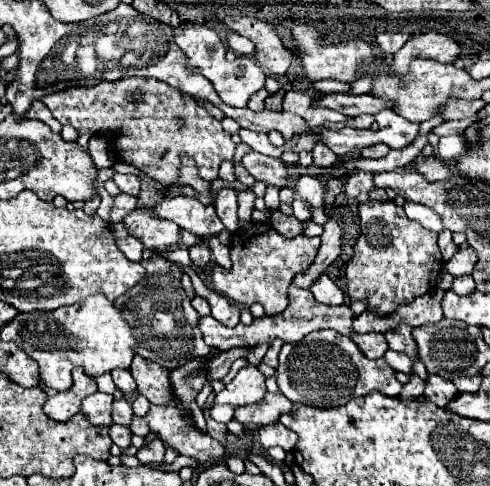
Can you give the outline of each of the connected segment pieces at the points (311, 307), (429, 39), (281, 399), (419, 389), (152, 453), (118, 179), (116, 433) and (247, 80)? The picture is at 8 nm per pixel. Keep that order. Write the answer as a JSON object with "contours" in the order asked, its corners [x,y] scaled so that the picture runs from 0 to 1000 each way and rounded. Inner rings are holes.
{"contours":[[[[594,584],[590,593],[590,630],[561,650],[537,650],[537,654],[520,654],[516,667],[496,671],[492,663],[480,675],[463,675],[451,663],[443,663],[435,650],[410,650],[406,658],[406,679],[414,683],[414,700],[427,712],[443,712],[451,724],[463,724],[467,716],[488,716],[488,712],[529,712],[537,704],[553,704],[557,695],[573,695],[578,704],[610,704],[622,687],[639,683],[639,679],[663,679],[663,675],[680,675],[692,687],[704,691],[724,691],[716,683],[716,654],[724,646],[716,642],[716,634],[708,626],[696,630],[667,630],[667,626],[651,626],[631,597],[606,593],[602,584]]],[[[896,66],[847,70],[822,91],[822,99],[810,111],[802,111],[802,132],[794,140],[802,152],[827,156],[843,119],[871,119],[871,123],[920,132],[933,123],[937,111],[941,107],[933,86],[908,70]]],[[[545,807],[545,815],[520,831],[504,831],[496,840],[480,840],[480,864],[492,872],[524,872],[524,877],[545,877],[569,864],[569,856],[590,852],[598,840],[598,827],[586,823],[573,807],[557,811]]],[[[835,770],[835,786],[822,790],[822,802],[818,802],[818,823],[835,827],[835,823],[847,823],[863,811],[863,782],[851,774],[851,770]]],[[[316,901],[316,905],[308,905],[284,922],[280,942],[288,955],[329,955],[333,934],[337,934],[337,918],[324,901]]],[[[235,358],[231,362],[231,370],[235,370],[235,379],[243,383],[243,391],[247,395],[255,395],[255,399],[267,399],[267,403],[284,403],[284,395],[288,395],[288,370],[280,366],[280,362],[255,362],[255,358]]],[[[227,872],[222,877],[222,893],[227,893],[227,905],[251,926],[267,914],[267,885],[263,881],[251,881],[243,872]]],[[[390,53],[382,62],[361,58],[357,62],[357,86],[382,111],[386,132],[402,136],[414,148],[414,156],[422,165],[431,165],[431,173],[439,177],[451,206],[467,218],[504,218],[512,193],[520,193],[524,185],[533,185],[541,177],[545,156],[541,156],[537,140],[529,140],[529,132],[520,132],[520,119],[484,115],[476,128],[463,128],[459,86],[447,78],[447,70],[439,62],[431,62],[422,53]]]]}

